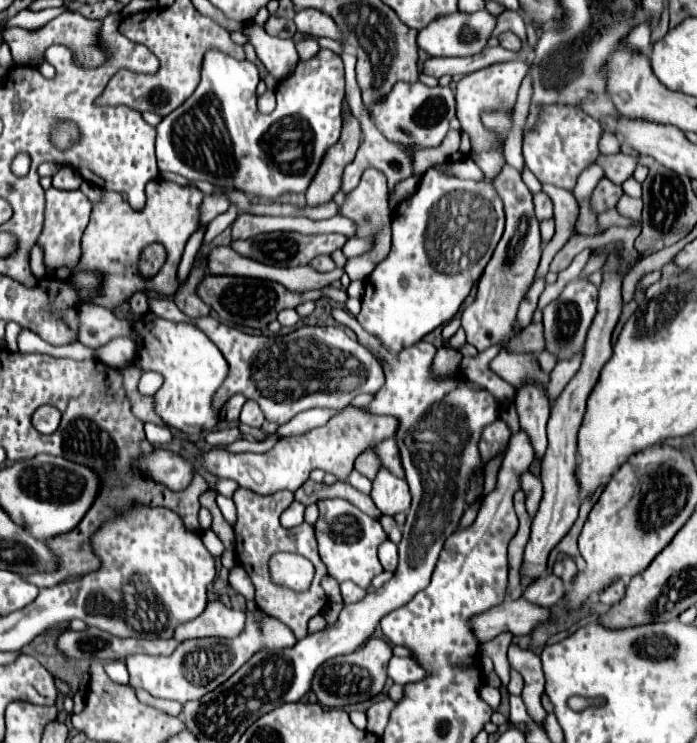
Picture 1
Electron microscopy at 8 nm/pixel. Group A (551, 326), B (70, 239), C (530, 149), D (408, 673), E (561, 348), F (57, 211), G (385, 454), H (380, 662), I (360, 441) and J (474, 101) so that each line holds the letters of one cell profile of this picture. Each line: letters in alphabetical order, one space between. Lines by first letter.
A E
B F
C
D
G
H
I
J

